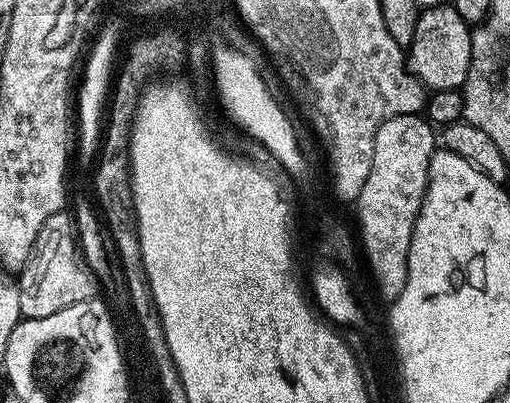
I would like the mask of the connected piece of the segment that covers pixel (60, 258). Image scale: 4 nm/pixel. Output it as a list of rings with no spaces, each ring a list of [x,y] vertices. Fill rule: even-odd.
[[[65,209],[44,220],[44,228],[40,228],[34,241],[30,261],[17,275],[16,285],[22,318],[53,316],[56,312],[64,312],[64,308],[72,308],[72,304],[99,297],[99,280],[82,254],[75,219]]]

